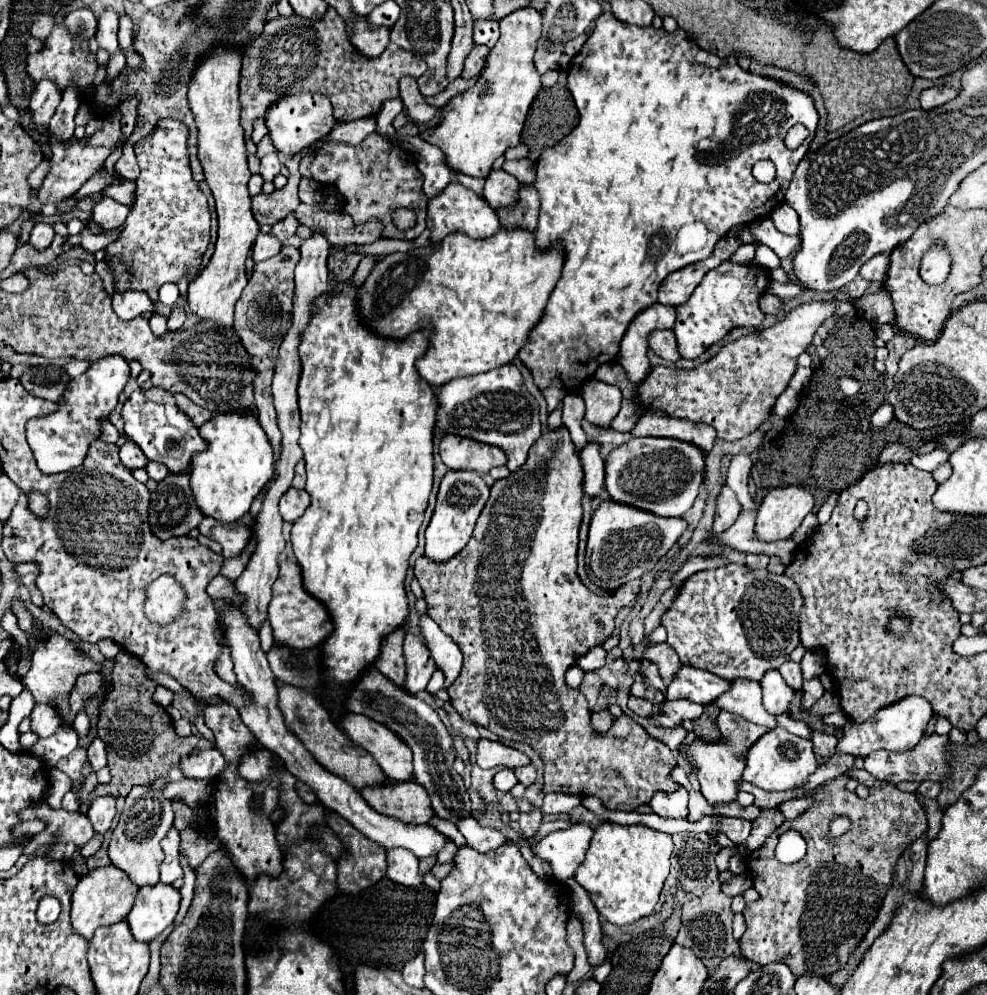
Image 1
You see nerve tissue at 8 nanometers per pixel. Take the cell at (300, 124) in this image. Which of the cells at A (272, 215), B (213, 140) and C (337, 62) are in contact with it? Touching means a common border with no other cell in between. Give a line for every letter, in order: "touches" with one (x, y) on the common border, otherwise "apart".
A: touches (307, 146)
B: apart
C: touches (301, 92)

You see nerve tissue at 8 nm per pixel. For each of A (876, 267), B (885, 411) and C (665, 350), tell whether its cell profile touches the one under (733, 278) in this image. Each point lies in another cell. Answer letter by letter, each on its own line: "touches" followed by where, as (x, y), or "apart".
A: apart
B: apart
C: touches (676, 343)

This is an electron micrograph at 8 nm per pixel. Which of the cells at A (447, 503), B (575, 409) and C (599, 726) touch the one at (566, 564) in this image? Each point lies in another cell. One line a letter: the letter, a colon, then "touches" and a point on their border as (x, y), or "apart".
A: touches (468, 539)
B: touches (571, 437)
C: touches (593, 730)

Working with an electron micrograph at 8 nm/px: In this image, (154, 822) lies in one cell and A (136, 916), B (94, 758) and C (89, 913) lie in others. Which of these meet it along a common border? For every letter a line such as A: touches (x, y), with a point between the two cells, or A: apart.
A: touches (150, 885)
B: apart
C: touches (126, 875)

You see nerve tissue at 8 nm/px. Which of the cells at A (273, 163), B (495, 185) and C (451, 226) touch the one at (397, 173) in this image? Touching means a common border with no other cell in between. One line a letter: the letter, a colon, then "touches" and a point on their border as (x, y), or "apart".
A: apart
B: apart
C: touches (425, 222)

